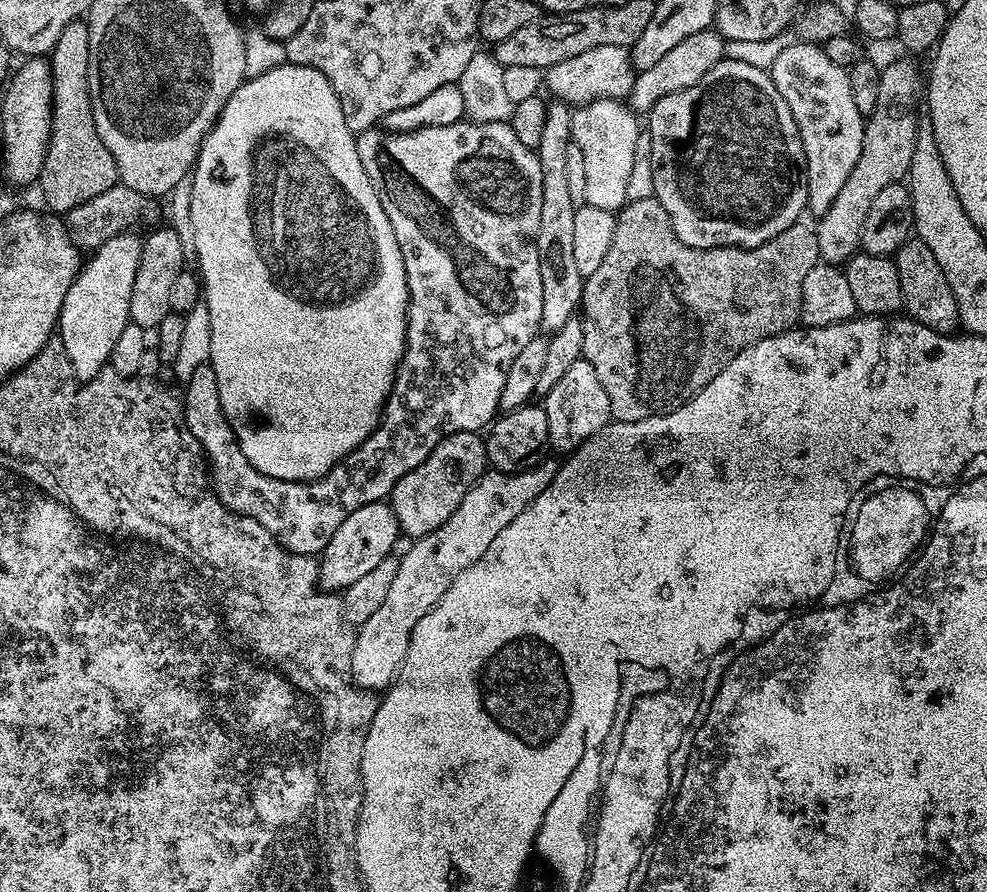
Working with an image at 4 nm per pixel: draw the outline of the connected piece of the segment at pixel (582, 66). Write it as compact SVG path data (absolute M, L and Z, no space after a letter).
M594 46L594 50L585 50L575 58L566 58L566 62L558 62L558 66L546 69L544 88L552 91L555 99L563 100L569 106L589 104L595 100L623 101L634 86L636 73L629 49L622 46Z

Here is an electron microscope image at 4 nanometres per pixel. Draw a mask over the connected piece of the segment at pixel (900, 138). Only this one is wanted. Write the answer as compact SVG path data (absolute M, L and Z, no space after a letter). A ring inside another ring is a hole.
M915 59L892 60L888 65L880 68L880 85L878 86L878 102L874 110L864 122L862 134L862 154L858 154L858 162L854 162L854 170L850 170L850 178L838 190L838 198L830 202L830 210L826 210L815 221L814 227L818 238L818 250L821 261L837 266L843 265L845 260L861 251L860 239L862 238L862 222L866 222L866 213L874 203L874 197L885 187L901 183L907 177L908 167L914 158L914 142L916 141L916 95L922 92L922 68L915 64Z

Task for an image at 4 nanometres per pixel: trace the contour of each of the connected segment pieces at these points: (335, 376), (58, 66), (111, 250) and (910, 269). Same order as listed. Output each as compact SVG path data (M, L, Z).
M285 62L274 70L266 70L266 74L245 79L244 83L234 90L234 94L224 103L224 109L220 117L216 119L216 125L206 134L206 138L200 144L200 153L196 155L196 166L190 175L193 180L193 192L190 194L190 226L193 227L191 247L196 248L196 260L200 263L198 275L202 281L202 300L210 310L210 354L208 363L214 370L214 378L218 378L218 398L222 402L222 410L238 438L238 446L242 446L242 454L262 474L279 480L316 480L319 476L325 476L338 461L346 458L380 423L380 413L384 411L384 403L388 401L390 390L394 386L396 371L400 365L400 359L404 353L404 335L408 325L408 283L406 282L404 263L402 262L402 250L398 238L394 238L394 226L390 226L390 218L386 218L386 210L382 210L382 202L378 202L378 190L374 190L374 182L362 170L362 158L358 158L358 146L356 145L357 133L346 126L346 118L342 115L342 106L338 94L334 94L334 86L318 70L298 66Z
M83 19L70 22L50 53L52 65L52 133L46 150L46 160L40 171L38 189L48 203L47 211L66 214L82 202L110 190L120 175L114 154L106 150L94 126L94 110L88 71L90 70L90 34Z
M129 230L110 238L92 256L83 261L80 273L74 278L62 302L58 339L70 358L72 373L77 381L92 380L109 367L108 359L122 330L130 323L130 293L134 291L134 274L142 254L142 240Z
M909 238L894 253L894 259L898 282L902 282L903 311L922 326L930 326L930 330L955 333L961 327L958 302L954 290L950 290L950 282L946 282L946 274L942 274L942 266L938 266L938 258L934 258L934 250L924 240Z

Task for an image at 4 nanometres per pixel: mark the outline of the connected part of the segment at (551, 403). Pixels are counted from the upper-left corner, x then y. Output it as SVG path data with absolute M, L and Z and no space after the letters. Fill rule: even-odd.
M579 359L554 382L554 390L543 397L542 407L546 410L546 426L548 427L549 445L563 454L571 454L585 444L598 430L602 430L612 420L610 398L606 398L606 389L602 381L586 359Z

